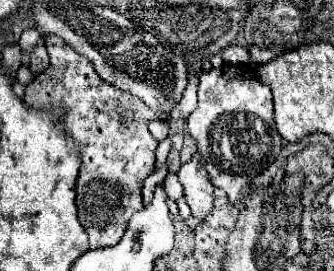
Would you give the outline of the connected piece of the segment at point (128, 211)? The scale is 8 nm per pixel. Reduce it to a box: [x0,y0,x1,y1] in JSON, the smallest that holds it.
[23,35,197,249]

